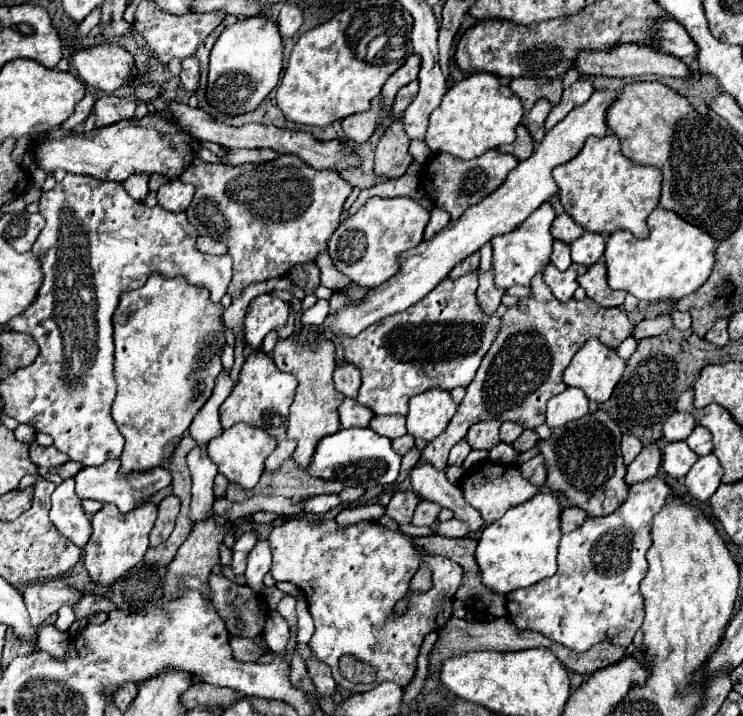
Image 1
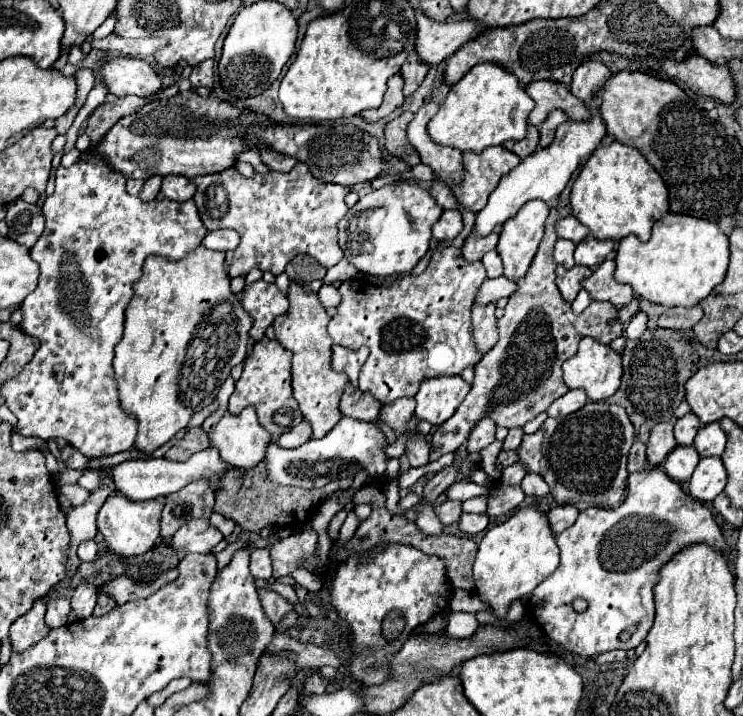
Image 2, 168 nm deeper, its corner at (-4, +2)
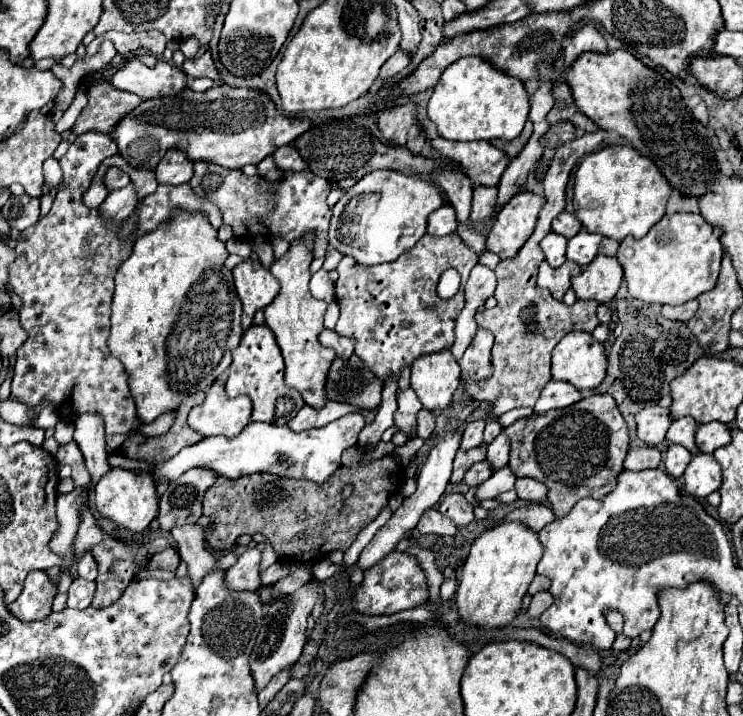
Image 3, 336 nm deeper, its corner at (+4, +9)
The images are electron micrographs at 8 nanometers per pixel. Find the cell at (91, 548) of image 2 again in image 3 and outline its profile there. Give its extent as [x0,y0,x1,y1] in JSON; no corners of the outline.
[78,553,96,581]

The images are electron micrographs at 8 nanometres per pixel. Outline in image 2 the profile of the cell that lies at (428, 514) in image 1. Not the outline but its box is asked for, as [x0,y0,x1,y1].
[434,500,462,526]

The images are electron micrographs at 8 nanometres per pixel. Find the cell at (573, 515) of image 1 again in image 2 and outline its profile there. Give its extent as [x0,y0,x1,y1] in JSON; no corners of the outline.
[548,506,578,534]

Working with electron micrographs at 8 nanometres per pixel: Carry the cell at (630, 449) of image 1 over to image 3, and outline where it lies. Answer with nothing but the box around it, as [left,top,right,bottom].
[624,447,662,471]

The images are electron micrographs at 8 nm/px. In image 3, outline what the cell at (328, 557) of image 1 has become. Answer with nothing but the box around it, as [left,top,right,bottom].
[350,551,428,615]

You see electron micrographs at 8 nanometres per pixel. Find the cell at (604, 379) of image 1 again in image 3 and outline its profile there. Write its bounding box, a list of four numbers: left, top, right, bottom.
[552,333,606,391]

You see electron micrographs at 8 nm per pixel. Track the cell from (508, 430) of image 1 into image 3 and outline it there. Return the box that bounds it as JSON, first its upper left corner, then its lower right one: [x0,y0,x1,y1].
[488,431,510,469]

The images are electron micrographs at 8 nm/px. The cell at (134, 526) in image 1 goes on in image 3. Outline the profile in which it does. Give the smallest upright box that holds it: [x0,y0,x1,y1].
[94,467,158,533]

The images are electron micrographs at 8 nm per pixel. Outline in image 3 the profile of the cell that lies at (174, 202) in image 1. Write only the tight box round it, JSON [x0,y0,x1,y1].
[156,149,192,185]

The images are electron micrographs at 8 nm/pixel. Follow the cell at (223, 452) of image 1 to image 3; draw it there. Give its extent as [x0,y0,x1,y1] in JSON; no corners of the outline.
[188,381,252,439]

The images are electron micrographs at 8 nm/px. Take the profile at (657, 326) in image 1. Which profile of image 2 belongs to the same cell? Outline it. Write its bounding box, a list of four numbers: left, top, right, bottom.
[658,306,702,328]

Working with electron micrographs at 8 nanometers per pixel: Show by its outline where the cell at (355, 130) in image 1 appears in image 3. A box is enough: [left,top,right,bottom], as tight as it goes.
[380,51,410,81]

